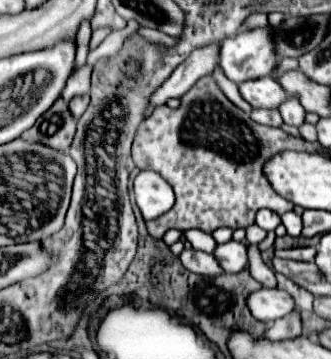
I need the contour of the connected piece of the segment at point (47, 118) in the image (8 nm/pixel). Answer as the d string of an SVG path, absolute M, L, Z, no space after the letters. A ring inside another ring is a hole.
M59 98L35 122L35 126L31 126L27 132L23 132L23 138L67 152L73 142L73 136L75 136L75 126L77 126L77 120L71 116L69 102L63 102L63 98Z

